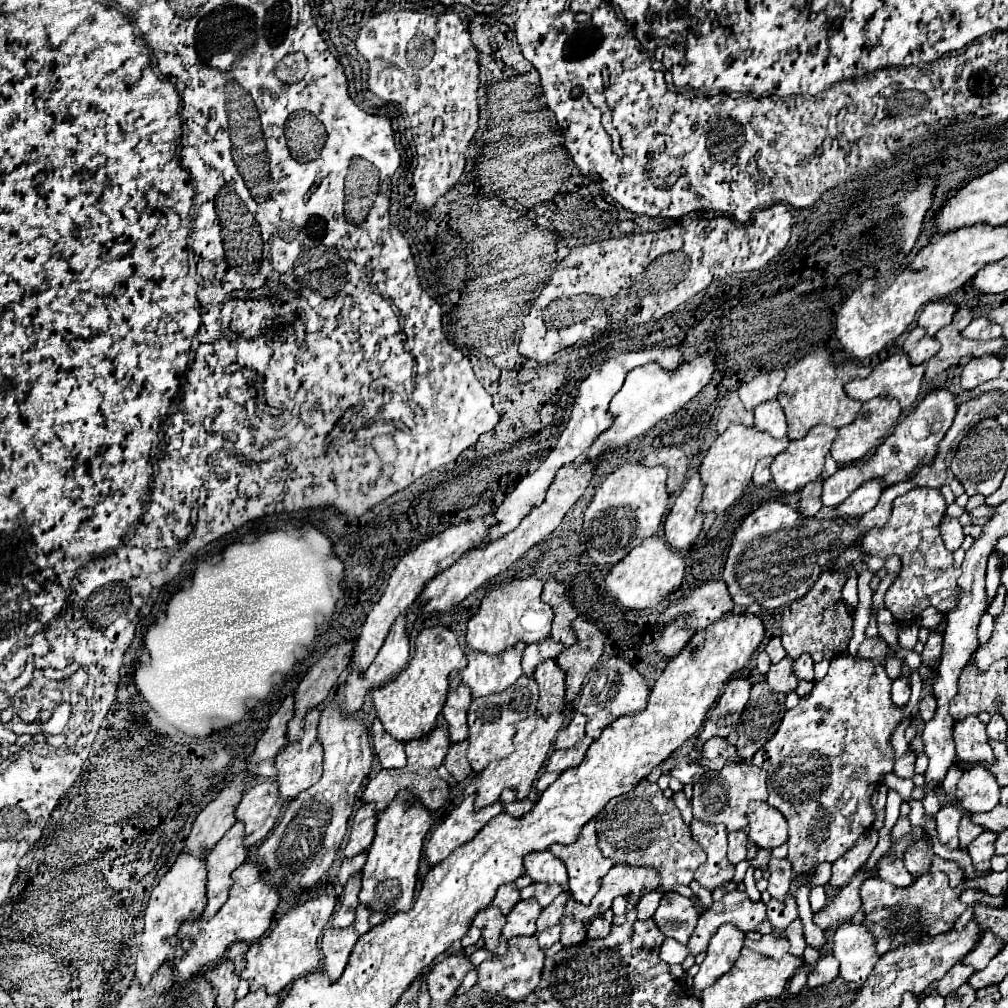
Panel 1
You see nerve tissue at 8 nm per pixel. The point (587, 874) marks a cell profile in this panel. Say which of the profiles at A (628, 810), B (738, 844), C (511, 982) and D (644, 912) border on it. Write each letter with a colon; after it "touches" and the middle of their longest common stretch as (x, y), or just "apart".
A: touches (598, 845)
B: apart
C: apart
D: apart

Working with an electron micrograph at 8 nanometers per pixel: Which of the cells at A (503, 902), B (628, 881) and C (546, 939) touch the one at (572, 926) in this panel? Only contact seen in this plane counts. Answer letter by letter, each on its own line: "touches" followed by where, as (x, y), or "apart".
A: apart
B: touches (575, 918)
C: touches (560, 931)

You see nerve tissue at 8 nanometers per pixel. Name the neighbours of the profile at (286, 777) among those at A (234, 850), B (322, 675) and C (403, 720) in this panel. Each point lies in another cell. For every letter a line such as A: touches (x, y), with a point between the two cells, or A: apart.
A: apart
B: touches (303, 724)
C: apart

